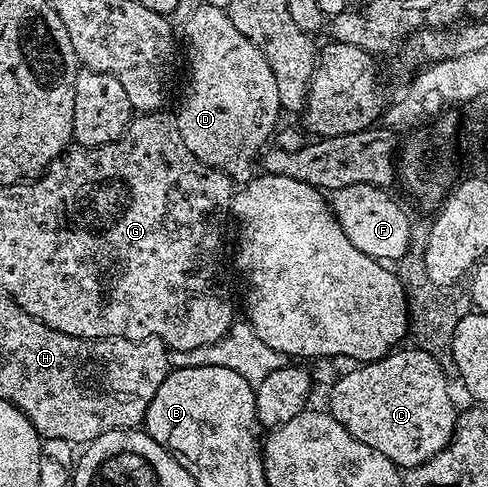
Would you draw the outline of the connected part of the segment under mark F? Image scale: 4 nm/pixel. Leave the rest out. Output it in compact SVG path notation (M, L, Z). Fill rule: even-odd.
M354 184L336 188L330 193L331 213L337 218L345 238L361 250L380 262L398 262L402 256L412 251L411 220L407 212L390 196L387 188L378 188L368 184Z

